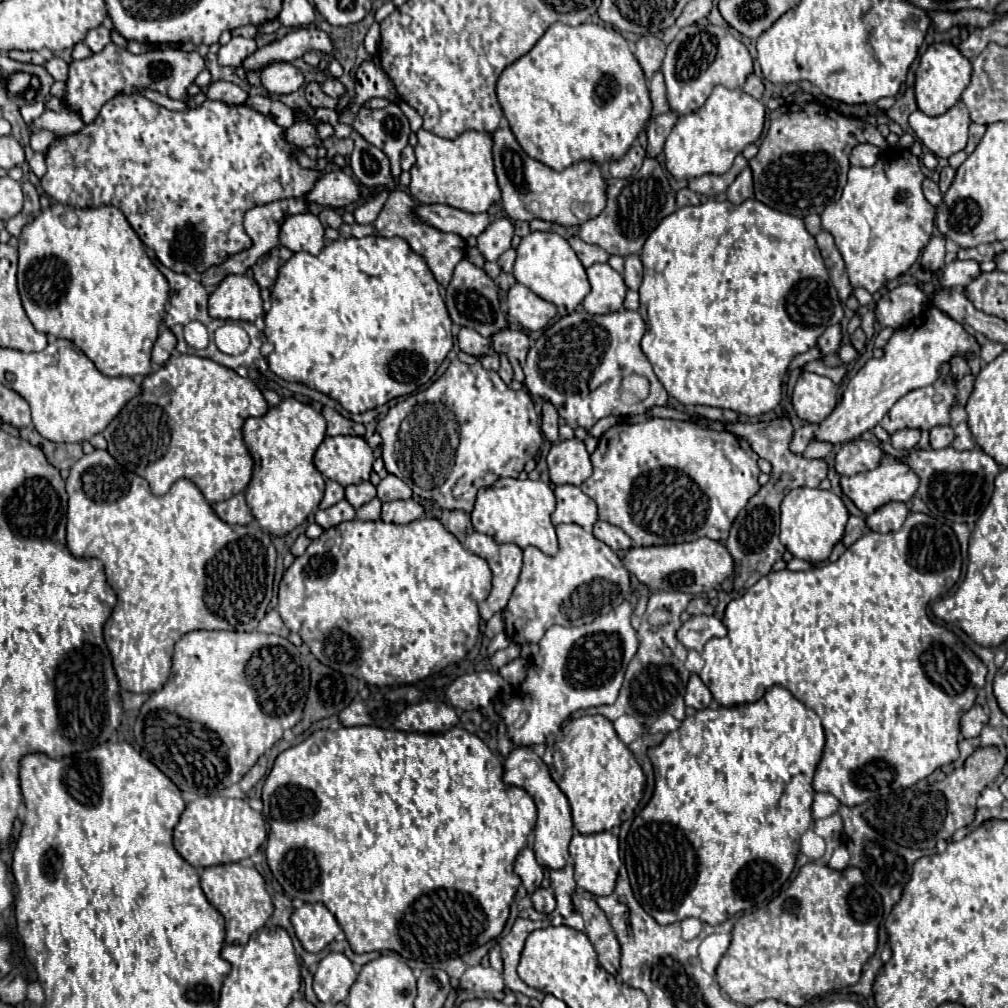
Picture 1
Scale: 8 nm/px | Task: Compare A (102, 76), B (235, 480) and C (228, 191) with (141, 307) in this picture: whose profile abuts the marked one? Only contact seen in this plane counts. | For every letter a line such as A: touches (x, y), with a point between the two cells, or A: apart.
A: apart
B: touches (148, 374)
C: touches (114, 207)

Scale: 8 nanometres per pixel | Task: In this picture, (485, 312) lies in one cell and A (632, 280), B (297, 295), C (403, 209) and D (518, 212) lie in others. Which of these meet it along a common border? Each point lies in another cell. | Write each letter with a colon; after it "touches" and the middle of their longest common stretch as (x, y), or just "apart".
A: apart
B: touches (448, 313)
C: touches (452, 271)
D: apart

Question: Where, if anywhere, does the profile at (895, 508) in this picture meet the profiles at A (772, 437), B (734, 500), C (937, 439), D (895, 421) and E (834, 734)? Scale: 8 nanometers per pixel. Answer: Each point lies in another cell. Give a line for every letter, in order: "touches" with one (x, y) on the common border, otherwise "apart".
A: apart
B: apart
C: apart
D: apart
E: touches (891, 531)

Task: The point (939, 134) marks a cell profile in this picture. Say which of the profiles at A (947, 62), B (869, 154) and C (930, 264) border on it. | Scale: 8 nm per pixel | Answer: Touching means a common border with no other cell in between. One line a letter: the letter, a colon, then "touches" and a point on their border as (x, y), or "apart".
A: touches (937, 115)
B: apart
C: apart

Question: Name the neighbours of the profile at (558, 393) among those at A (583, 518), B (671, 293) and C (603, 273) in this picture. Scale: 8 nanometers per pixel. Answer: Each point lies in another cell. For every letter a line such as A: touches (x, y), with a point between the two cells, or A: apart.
A: apart
B: touches (648, 358)
C: touches (602, 314)

